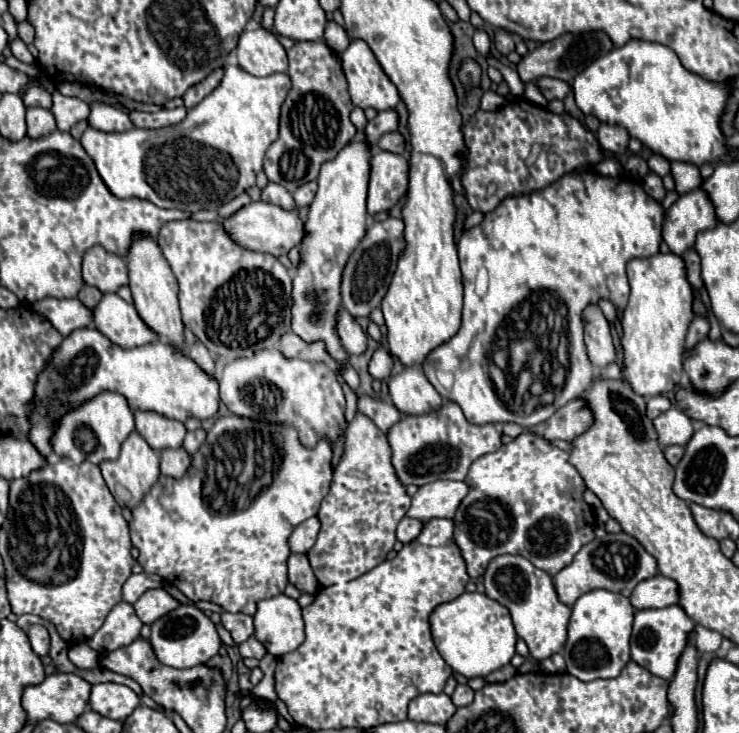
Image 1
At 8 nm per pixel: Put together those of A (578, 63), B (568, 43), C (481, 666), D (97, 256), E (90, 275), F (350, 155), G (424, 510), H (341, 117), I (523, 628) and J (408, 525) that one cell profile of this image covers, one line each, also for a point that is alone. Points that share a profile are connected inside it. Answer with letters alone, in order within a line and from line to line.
A B
C
D E
F
G
H
I
J

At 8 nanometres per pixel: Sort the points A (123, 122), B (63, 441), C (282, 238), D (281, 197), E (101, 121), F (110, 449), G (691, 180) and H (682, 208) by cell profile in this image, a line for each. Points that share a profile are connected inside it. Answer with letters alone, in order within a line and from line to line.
A E
B F
C
D
G
H

